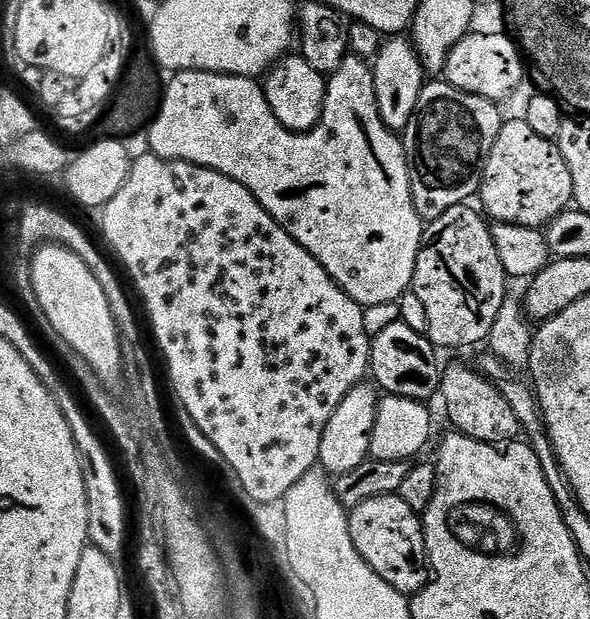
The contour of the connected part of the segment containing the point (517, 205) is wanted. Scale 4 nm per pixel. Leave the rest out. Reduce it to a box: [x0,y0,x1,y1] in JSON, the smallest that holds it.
[477,119,573,229]

